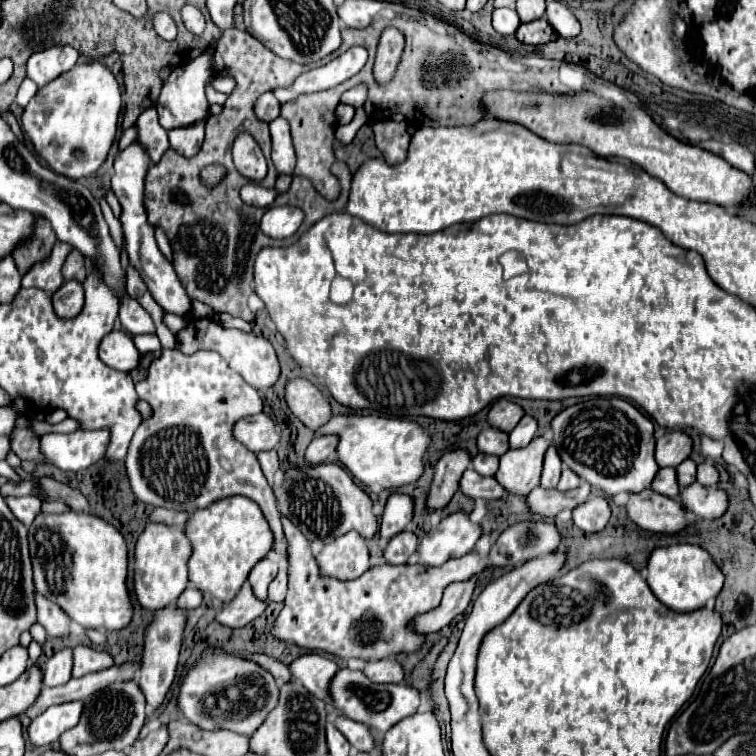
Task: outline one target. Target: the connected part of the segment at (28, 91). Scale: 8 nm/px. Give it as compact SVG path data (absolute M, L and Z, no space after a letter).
M26 77L24 81L22 81L22 85L20 85L20 89L18 89L18 97L16 97L16 103L20 105L20 107L26 107L26 103L36 95L36 91L38 91L38 87Z

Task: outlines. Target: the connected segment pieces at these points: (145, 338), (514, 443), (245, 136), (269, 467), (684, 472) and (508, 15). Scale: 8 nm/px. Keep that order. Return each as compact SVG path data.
M156 334L135 335L133 336L133 342L141 354L161 349L161 343Z
M524 415L510 433L510 447L512 449L526 447L534 437L536 437L536 421L530 415Z
M240 131L232 145L232 159L240 175L258 181L266 177L266 159L248 131Z
M270 449L270 451L260 451L256 457L258 457L258 463L260 463L262 471L264 471L264 477L266 477L268 483L272 485L272 477L274 477L274 473L278 471L277 451L274 451L274 449Z
M684 459L684 463L680 463L676 467L676 475L678 475L678 485L680 489L688 487L690 483L694 483L696 479L696 463L692 459Z
M512 7L494 9L494 13L492 13L492 27L500 35L504 35L504 37L514 35L516 29L518 29L518 25L520 25L520 19L518 19L518 15L516 15L516 11Z

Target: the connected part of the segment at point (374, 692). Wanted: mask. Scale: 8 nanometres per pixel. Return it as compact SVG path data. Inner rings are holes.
M342 667L334 675L334 681L330 681L330 687L328 687L328 695L330 695L330 705L326 707L328 713L332 713L334 717L348 717L348 719L366 723L368 727L380 733L386 733L404 717L414 715L420 705L420 695L410 685L378 685L366 679L362 671L354 671L348 667Z

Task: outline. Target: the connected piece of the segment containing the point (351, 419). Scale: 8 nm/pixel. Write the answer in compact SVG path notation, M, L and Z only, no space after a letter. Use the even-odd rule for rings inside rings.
M382 414L332 415L314 437L338 435L338 463L366 487L396 489L414 483L422 475L424 453L428 449L428 433L414 421Z

